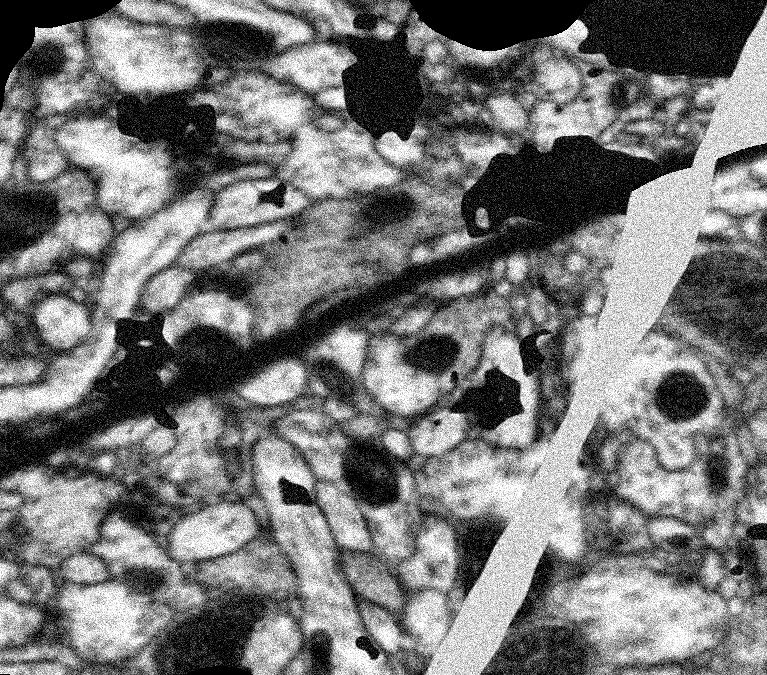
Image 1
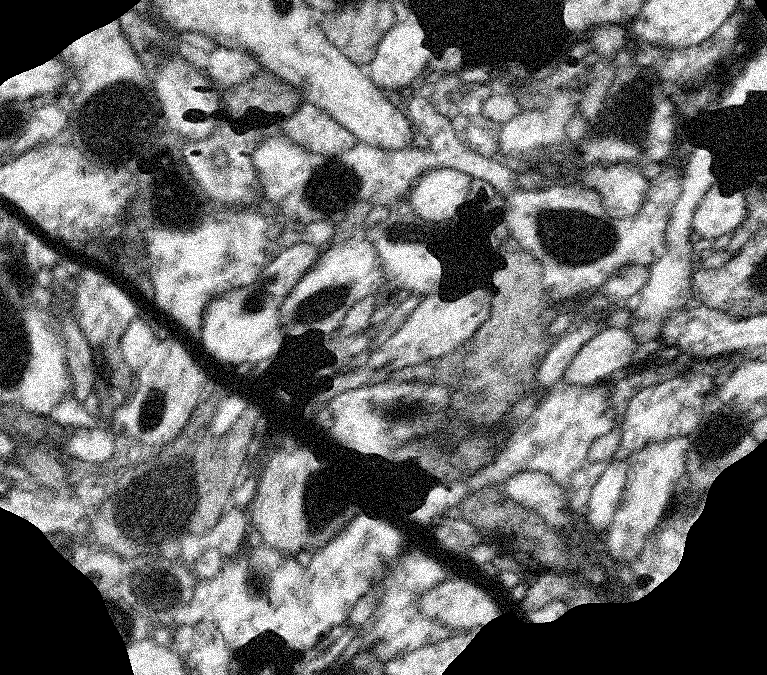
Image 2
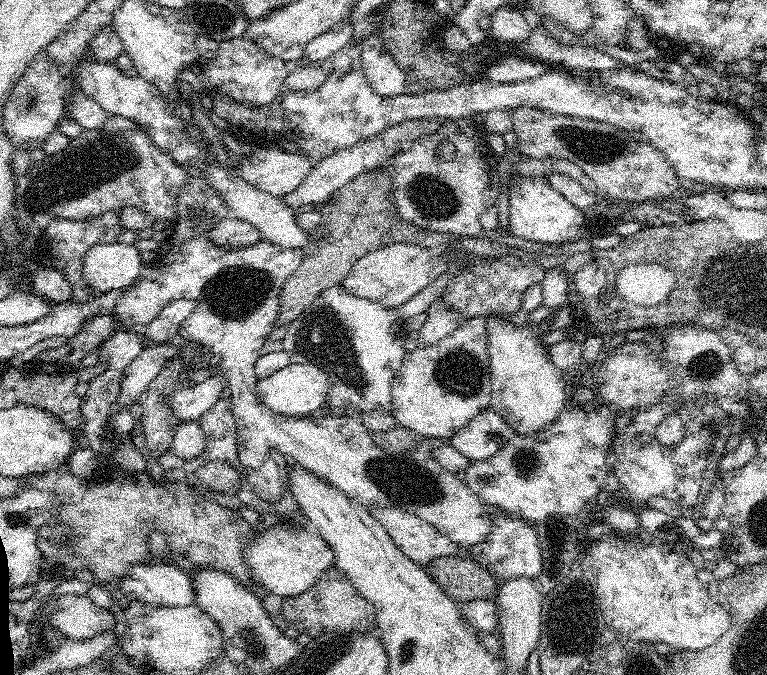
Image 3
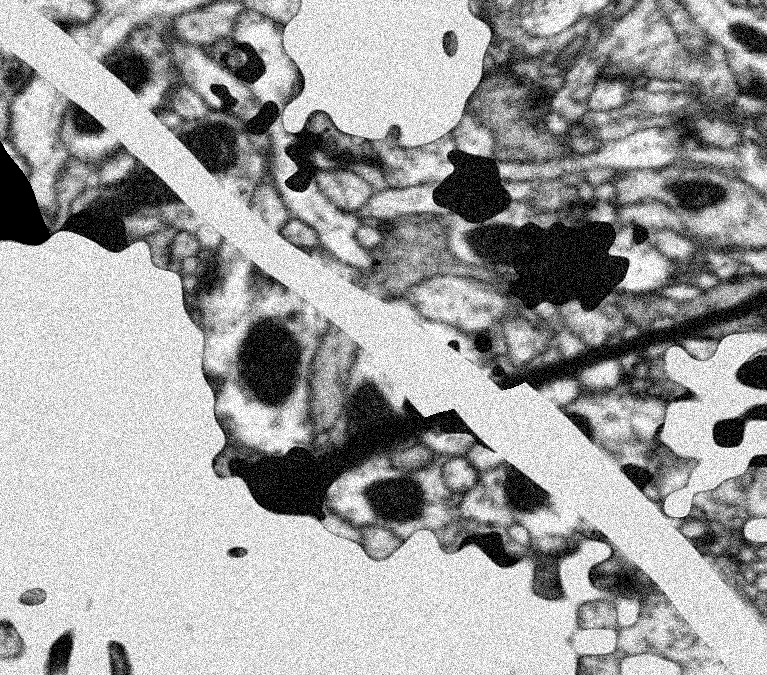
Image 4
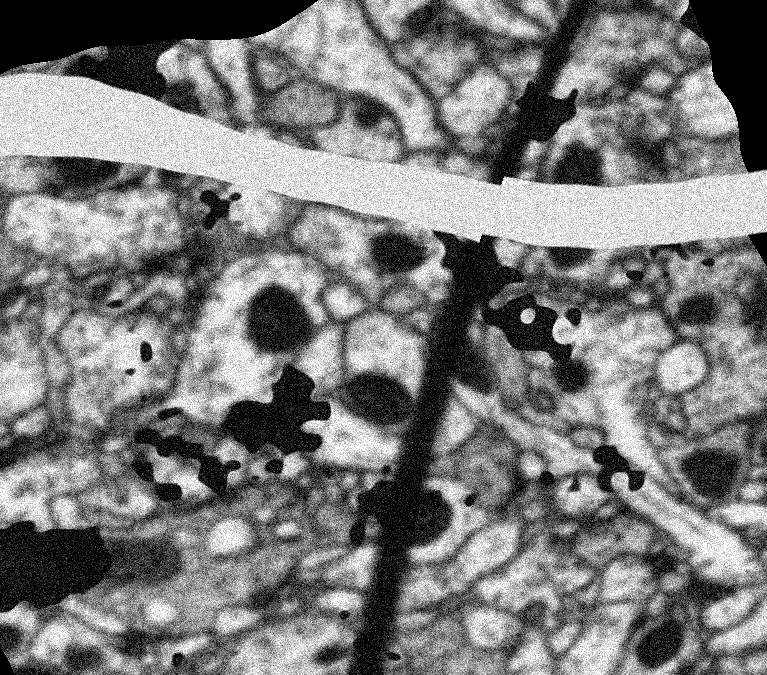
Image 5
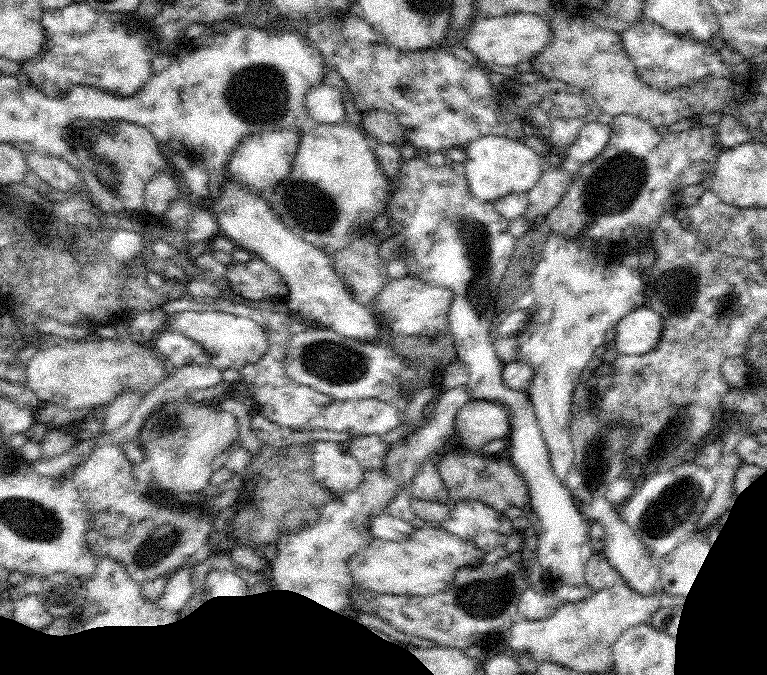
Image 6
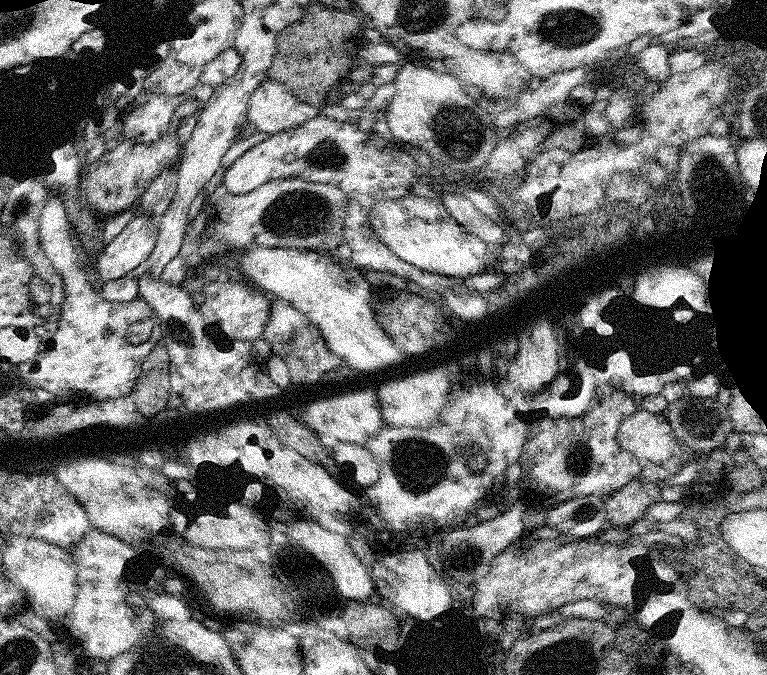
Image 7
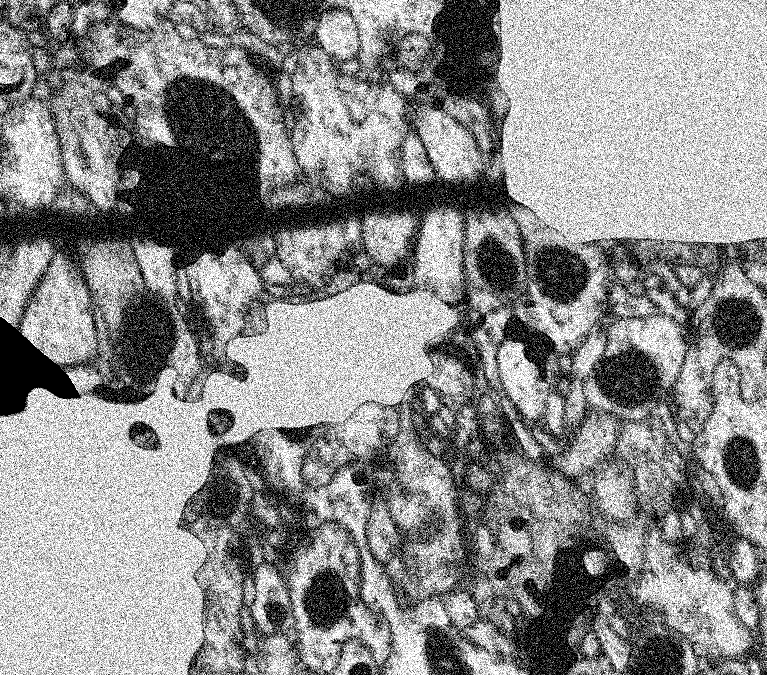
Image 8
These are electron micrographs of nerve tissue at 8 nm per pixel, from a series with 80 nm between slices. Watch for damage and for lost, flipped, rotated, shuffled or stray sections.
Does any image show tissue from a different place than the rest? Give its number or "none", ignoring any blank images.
none

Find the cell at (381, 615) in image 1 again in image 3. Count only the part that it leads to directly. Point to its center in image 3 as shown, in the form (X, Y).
(483, 615)

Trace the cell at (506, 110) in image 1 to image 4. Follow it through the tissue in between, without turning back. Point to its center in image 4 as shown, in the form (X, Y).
(609, 94)

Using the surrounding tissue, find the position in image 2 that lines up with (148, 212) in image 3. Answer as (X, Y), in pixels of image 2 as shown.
(708, 271)

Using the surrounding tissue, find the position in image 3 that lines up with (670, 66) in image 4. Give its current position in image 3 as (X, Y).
(578, 22)

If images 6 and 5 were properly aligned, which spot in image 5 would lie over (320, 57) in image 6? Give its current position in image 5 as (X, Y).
(310, 260)

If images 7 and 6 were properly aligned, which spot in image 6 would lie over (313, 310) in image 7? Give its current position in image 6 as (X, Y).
(337, 290)

